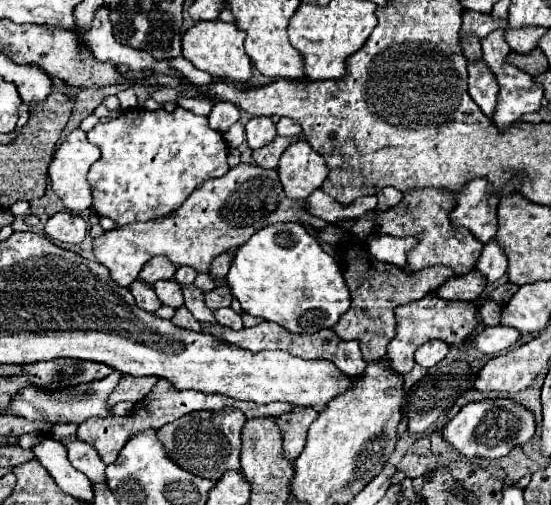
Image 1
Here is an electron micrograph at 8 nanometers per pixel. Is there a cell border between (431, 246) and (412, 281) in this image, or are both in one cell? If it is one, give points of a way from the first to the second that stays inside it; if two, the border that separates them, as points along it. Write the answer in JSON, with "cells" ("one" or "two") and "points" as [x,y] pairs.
{"cells":"two","points":[[414,271],[420,271],[424,268],[429,268],[430,266],[442,265],[451,268],[451,271],[454,271],[455,275]]}

